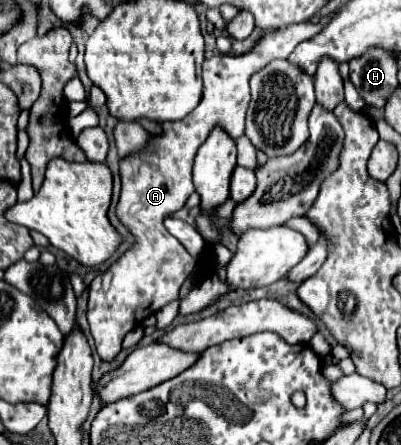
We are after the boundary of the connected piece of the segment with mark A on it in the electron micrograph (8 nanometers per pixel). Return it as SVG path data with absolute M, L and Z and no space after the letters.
M323 17L321 23L317 23L317 25L313 25L309 21L293 23L283 29L277 29L277 31L267 31L247 53L215 55L211 59L205 59L203 61L203 99L201 99L199 107L195 107L195 111L191 111L191 115L187 115L187 119L181 119L179 123L163 123L163 135L153 137L155 147L151 147L153 149L151 155L131 155L131 159L121 159L123 189L121 189L121 197L119 197L119 205L117 205L117 215L133 231L133 235L137 237L137 243L121 259L117 259L105 273L97 275L89 285L87 319L91 325L91 335L95 339L97 353L103 361L113 361L119 355L123 337L131 329L141 325L143 319L157 313L167 303L179 299L181 285L195 269L195 259L185 251L185 247L173 235L167 233L167 229L163 227L163 219L169 213L175 213L177 209L181 209L185 205L187 197L195 191L193 181L191 181L191 169L193 169L193 159L197 155L197 149L205 143L205 139L209 137L209 133L215 127L221 127L227 135L231 135L231 139L241 137L243 129L245 129L245 111L247 111L249 99L251 99L251 93L249 93L251 75L261 71L273 59L287 59L287 55L301 41L307 41L313 35L317 35L321 31L323 23L327 23L327 17Z

